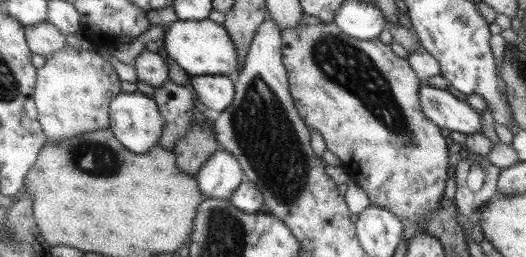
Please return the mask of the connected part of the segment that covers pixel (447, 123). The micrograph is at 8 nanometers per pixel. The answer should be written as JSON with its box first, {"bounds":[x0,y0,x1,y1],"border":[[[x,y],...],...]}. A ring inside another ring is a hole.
{"bounds":[420,83,480,135],"border":[[[424,83],[420,88],[420,101],[427,118],[439,125],[439,128],[465,135],[480,132],[479,112],[471,109],[465,101],[460,101],[449,94],[449,91],[445,92]]]}

